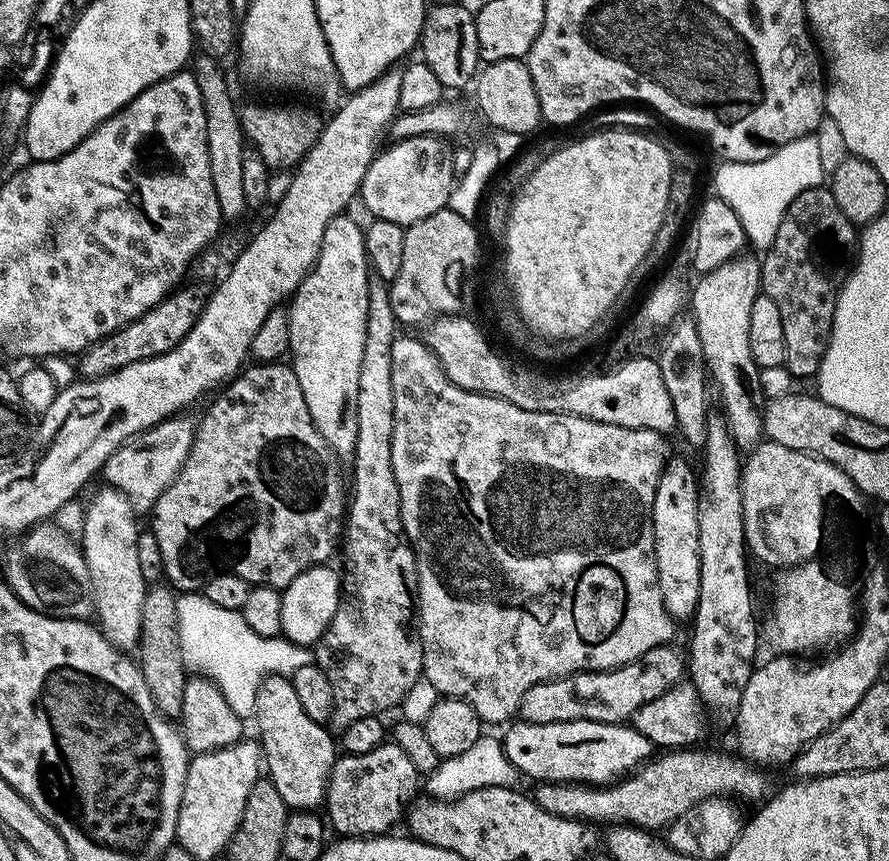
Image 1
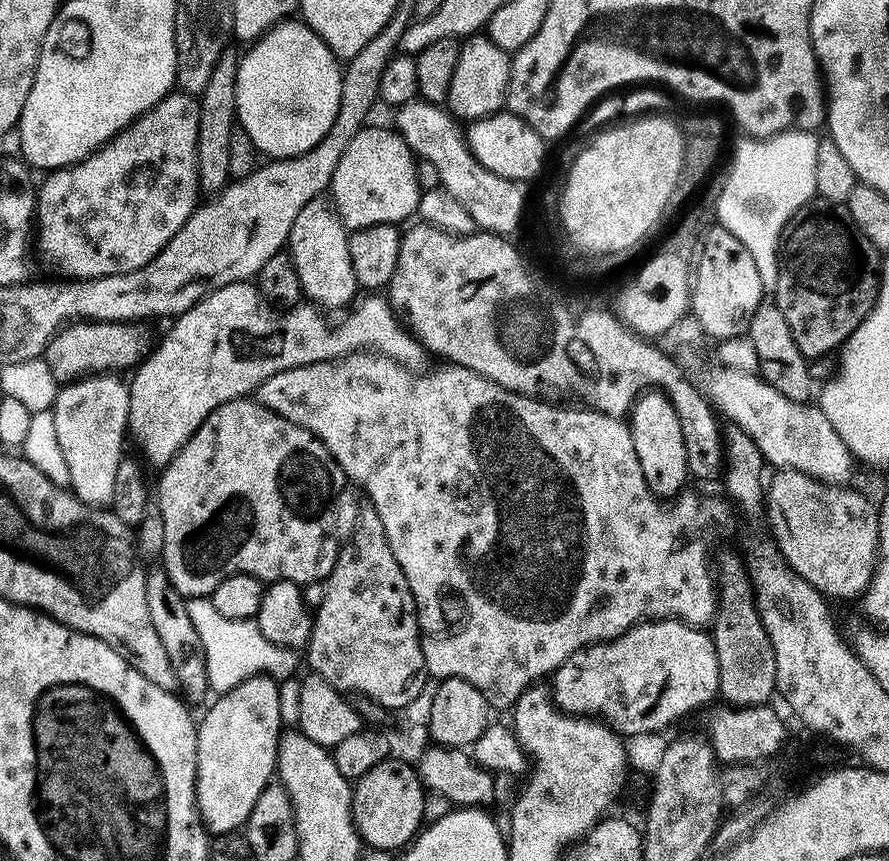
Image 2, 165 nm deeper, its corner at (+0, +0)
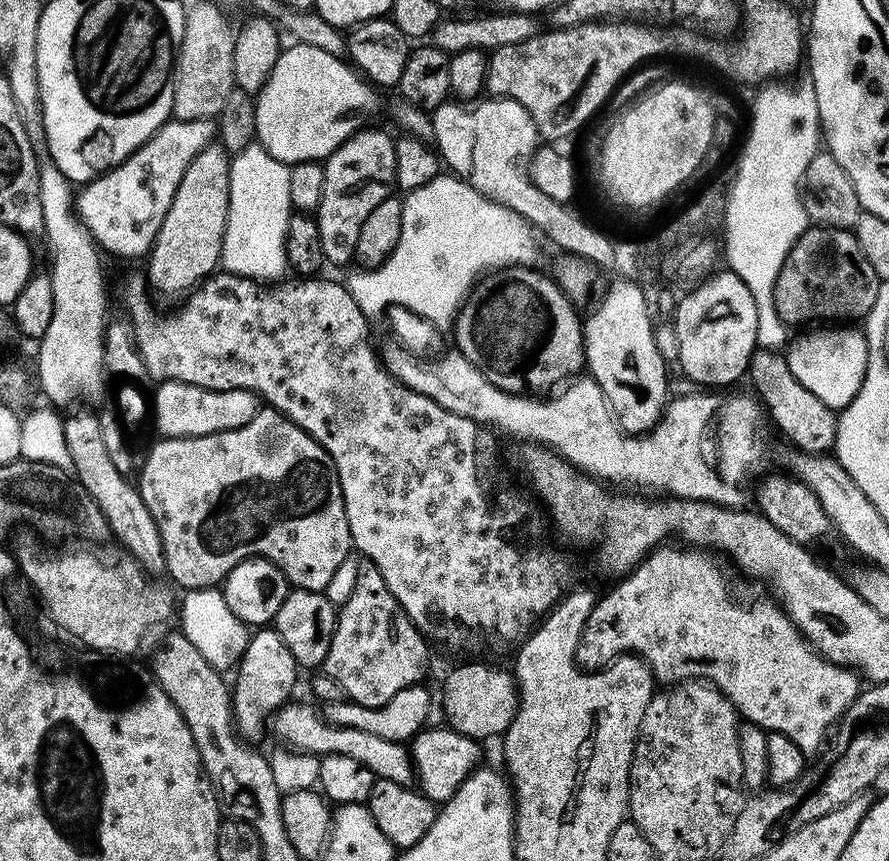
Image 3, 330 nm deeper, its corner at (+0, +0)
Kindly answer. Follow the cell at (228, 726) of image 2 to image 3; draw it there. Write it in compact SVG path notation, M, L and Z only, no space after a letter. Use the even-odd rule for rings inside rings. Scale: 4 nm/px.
M260 626L255 629L248 637L248 645L246 646L246 650L240 656L238 661L238 668L240 667L240 673L236 676L236 684L234 680L234 687L231 689L232 694L232 715L234 717L234 723L236 726L237 733L245 741L248 742L256 742L256 739L259 738L260 735L263 734L264 728L266 732L266 725L269 723L270 717L275 713L277 708L283 707L285 704L289 703L290 697L288 696L291 694L292 691L296 688L296 672L298 673L298 665L296 663L296 659L294 658L294 654L290 654L290 649L286 646L286 642L282 642L282 638L279 634L277 634L275 627L272 626Z

